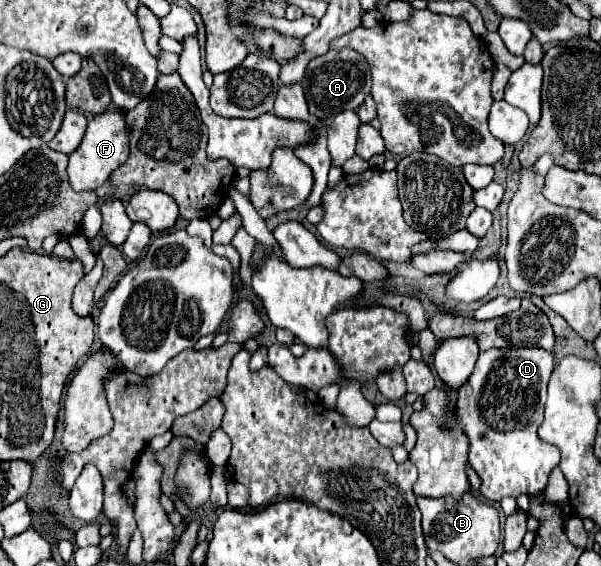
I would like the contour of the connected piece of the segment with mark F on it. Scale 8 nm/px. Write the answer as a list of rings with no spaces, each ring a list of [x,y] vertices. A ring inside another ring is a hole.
[[[109,106],[109,110],[97,114],[85,130],[83,142],[79,144],[79,148],[69,156],[69,166],[67,166],[67,174],[69,174],[69,184],[73,186],[73,190],[83,192],[83,190],[95,190],[99,188],[103,182],[107,182],[109,174],[113,170],[117,170],[129,156],[129,132],[127,132],[127,124],[125,124],[125,112],[121,108]]]

